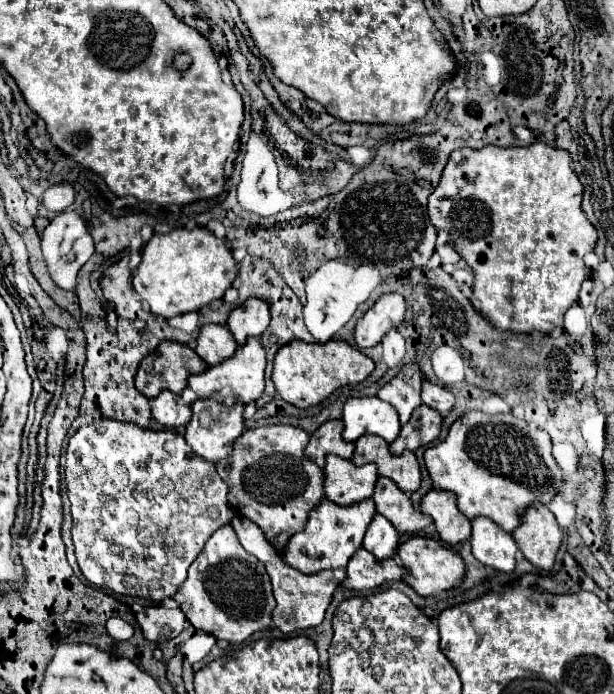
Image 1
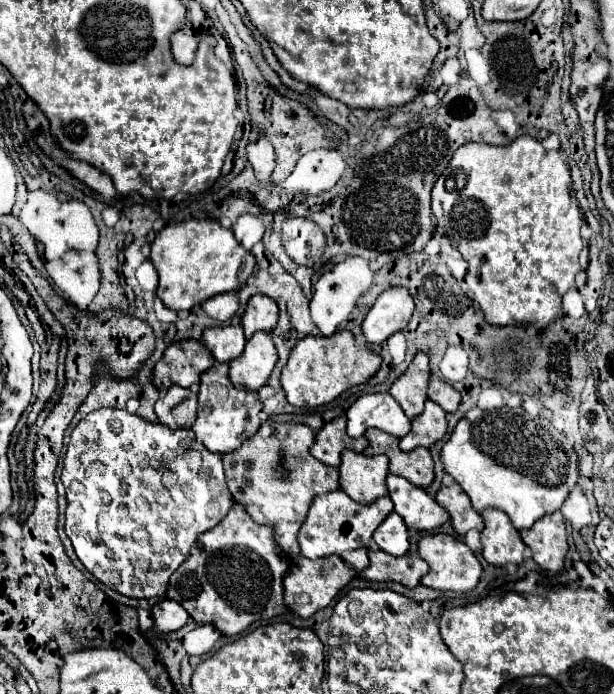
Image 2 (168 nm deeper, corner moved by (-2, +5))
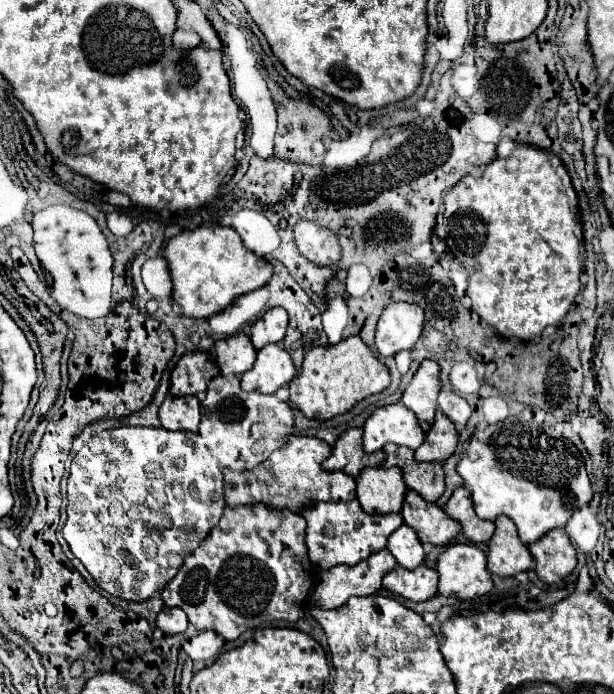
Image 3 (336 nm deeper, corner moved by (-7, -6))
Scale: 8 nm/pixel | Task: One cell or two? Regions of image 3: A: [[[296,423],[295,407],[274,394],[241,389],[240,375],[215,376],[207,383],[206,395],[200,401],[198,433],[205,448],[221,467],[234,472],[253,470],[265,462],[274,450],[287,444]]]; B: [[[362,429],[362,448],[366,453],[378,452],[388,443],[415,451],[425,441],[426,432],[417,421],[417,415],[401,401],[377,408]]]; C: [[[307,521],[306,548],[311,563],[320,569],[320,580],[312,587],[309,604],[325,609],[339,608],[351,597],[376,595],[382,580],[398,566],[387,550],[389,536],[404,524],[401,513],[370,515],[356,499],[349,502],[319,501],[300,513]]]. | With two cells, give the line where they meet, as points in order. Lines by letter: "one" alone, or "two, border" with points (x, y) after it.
A: one
B: one
C: two, border (385, 548), (373, 552), (352, 565), (337, 564), (321, 570)

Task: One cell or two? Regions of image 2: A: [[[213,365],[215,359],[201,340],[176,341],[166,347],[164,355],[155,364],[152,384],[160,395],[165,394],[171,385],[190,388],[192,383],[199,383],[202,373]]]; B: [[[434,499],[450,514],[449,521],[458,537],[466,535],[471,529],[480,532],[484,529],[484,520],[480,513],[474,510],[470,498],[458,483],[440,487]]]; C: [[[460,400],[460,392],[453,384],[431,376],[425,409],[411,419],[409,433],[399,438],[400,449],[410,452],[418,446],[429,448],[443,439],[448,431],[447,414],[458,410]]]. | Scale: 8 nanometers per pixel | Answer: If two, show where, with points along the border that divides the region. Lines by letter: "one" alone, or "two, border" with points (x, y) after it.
A: one
B: one
C: two, border (427, 399), (430, 398), (436, 402), (447, 413)

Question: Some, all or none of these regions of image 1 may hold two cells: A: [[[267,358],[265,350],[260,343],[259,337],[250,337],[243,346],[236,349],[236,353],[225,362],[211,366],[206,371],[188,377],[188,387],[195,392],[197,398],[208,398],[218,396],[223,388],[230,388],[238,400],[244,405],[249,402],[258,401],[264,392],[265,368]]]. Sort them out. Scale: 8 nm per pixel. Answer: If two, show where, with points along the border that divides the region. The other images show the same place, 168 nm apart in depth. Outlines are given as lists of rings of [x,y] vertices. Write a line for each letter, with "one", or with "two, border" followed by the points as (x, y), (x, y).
A: one

